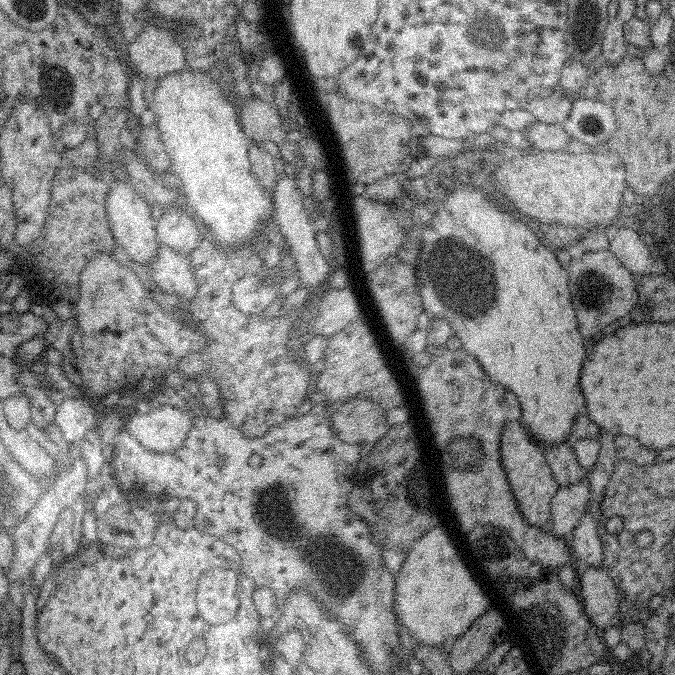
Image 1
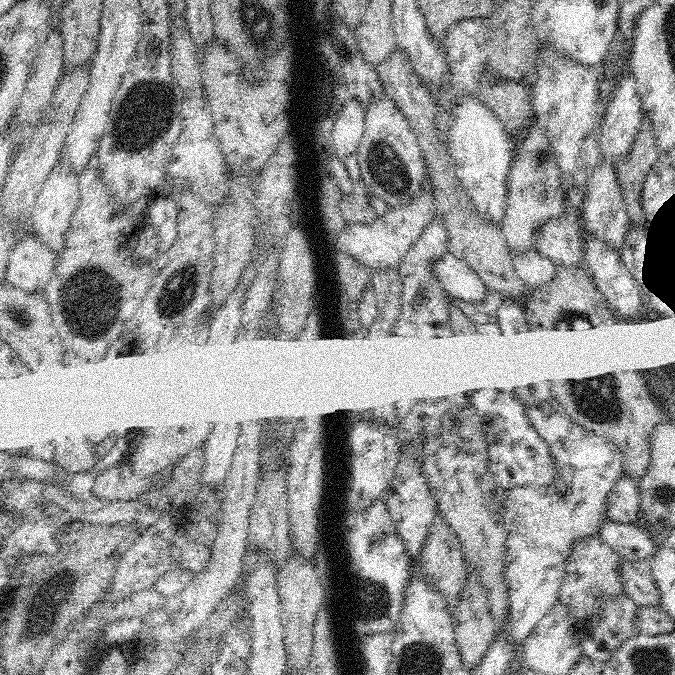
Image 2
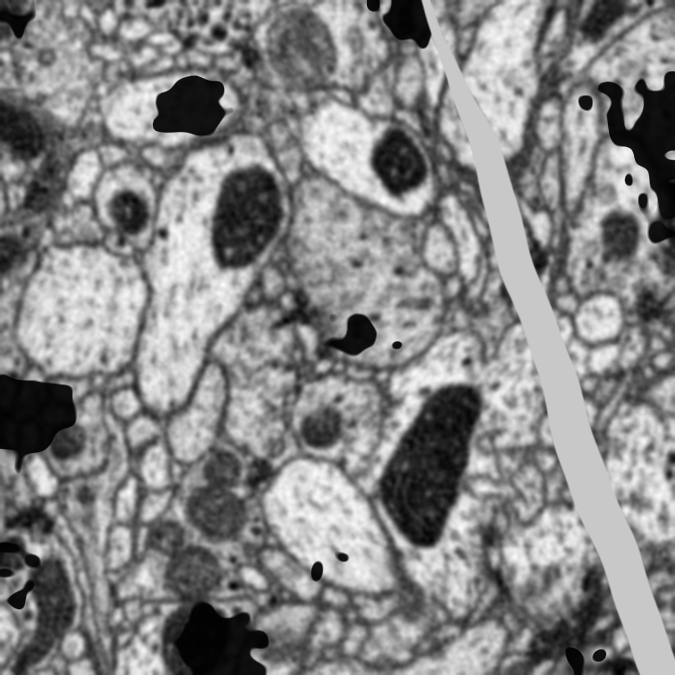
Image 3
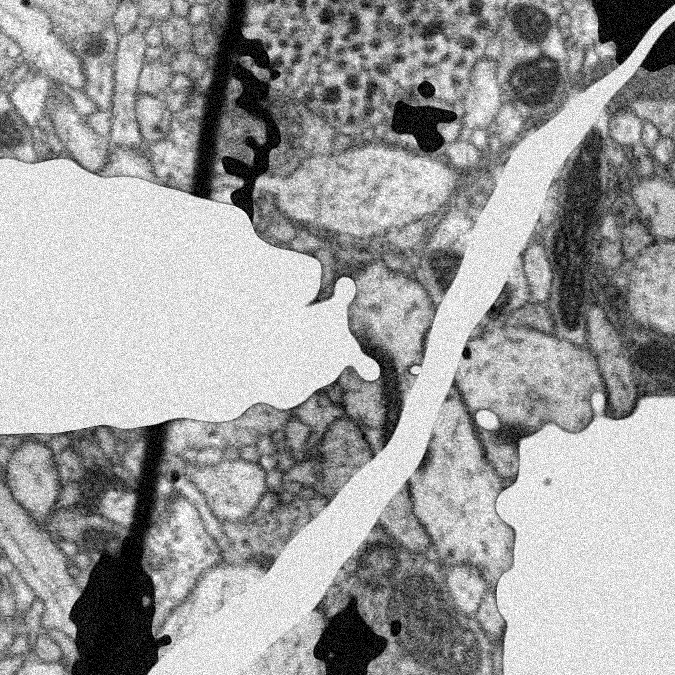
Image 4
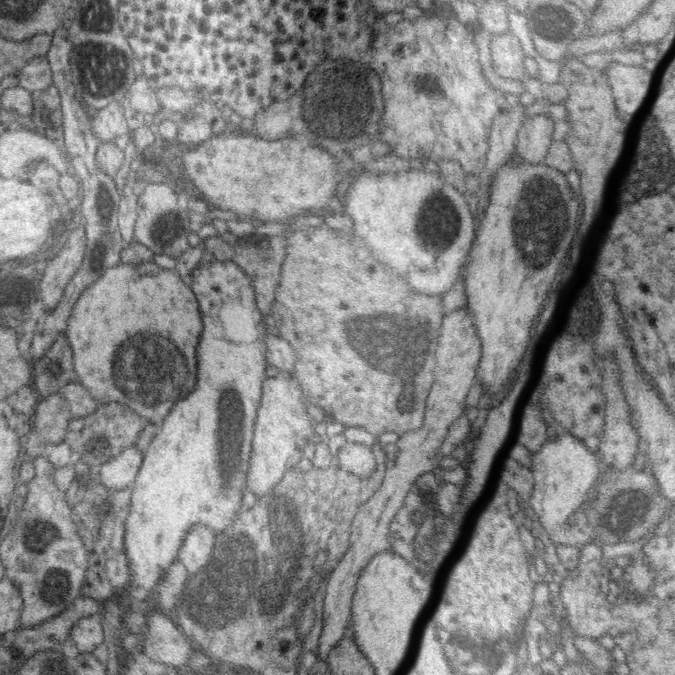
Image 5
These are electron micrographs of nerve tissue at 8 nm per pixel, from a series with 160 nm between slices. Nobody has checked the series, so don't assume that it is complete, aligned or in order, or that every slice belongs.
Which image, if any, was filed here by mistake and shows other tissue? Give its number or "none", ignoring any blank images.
2

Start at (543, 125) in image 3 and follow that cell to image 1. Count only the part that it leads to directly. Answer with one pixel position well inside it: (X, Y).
(174, 229)

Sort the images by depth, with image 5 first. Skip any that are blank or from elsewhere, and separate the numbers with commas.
5, 4, 3, 1

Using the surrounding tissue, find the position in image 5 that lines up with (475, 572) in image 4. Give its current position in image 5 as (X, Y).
(185, 513)

